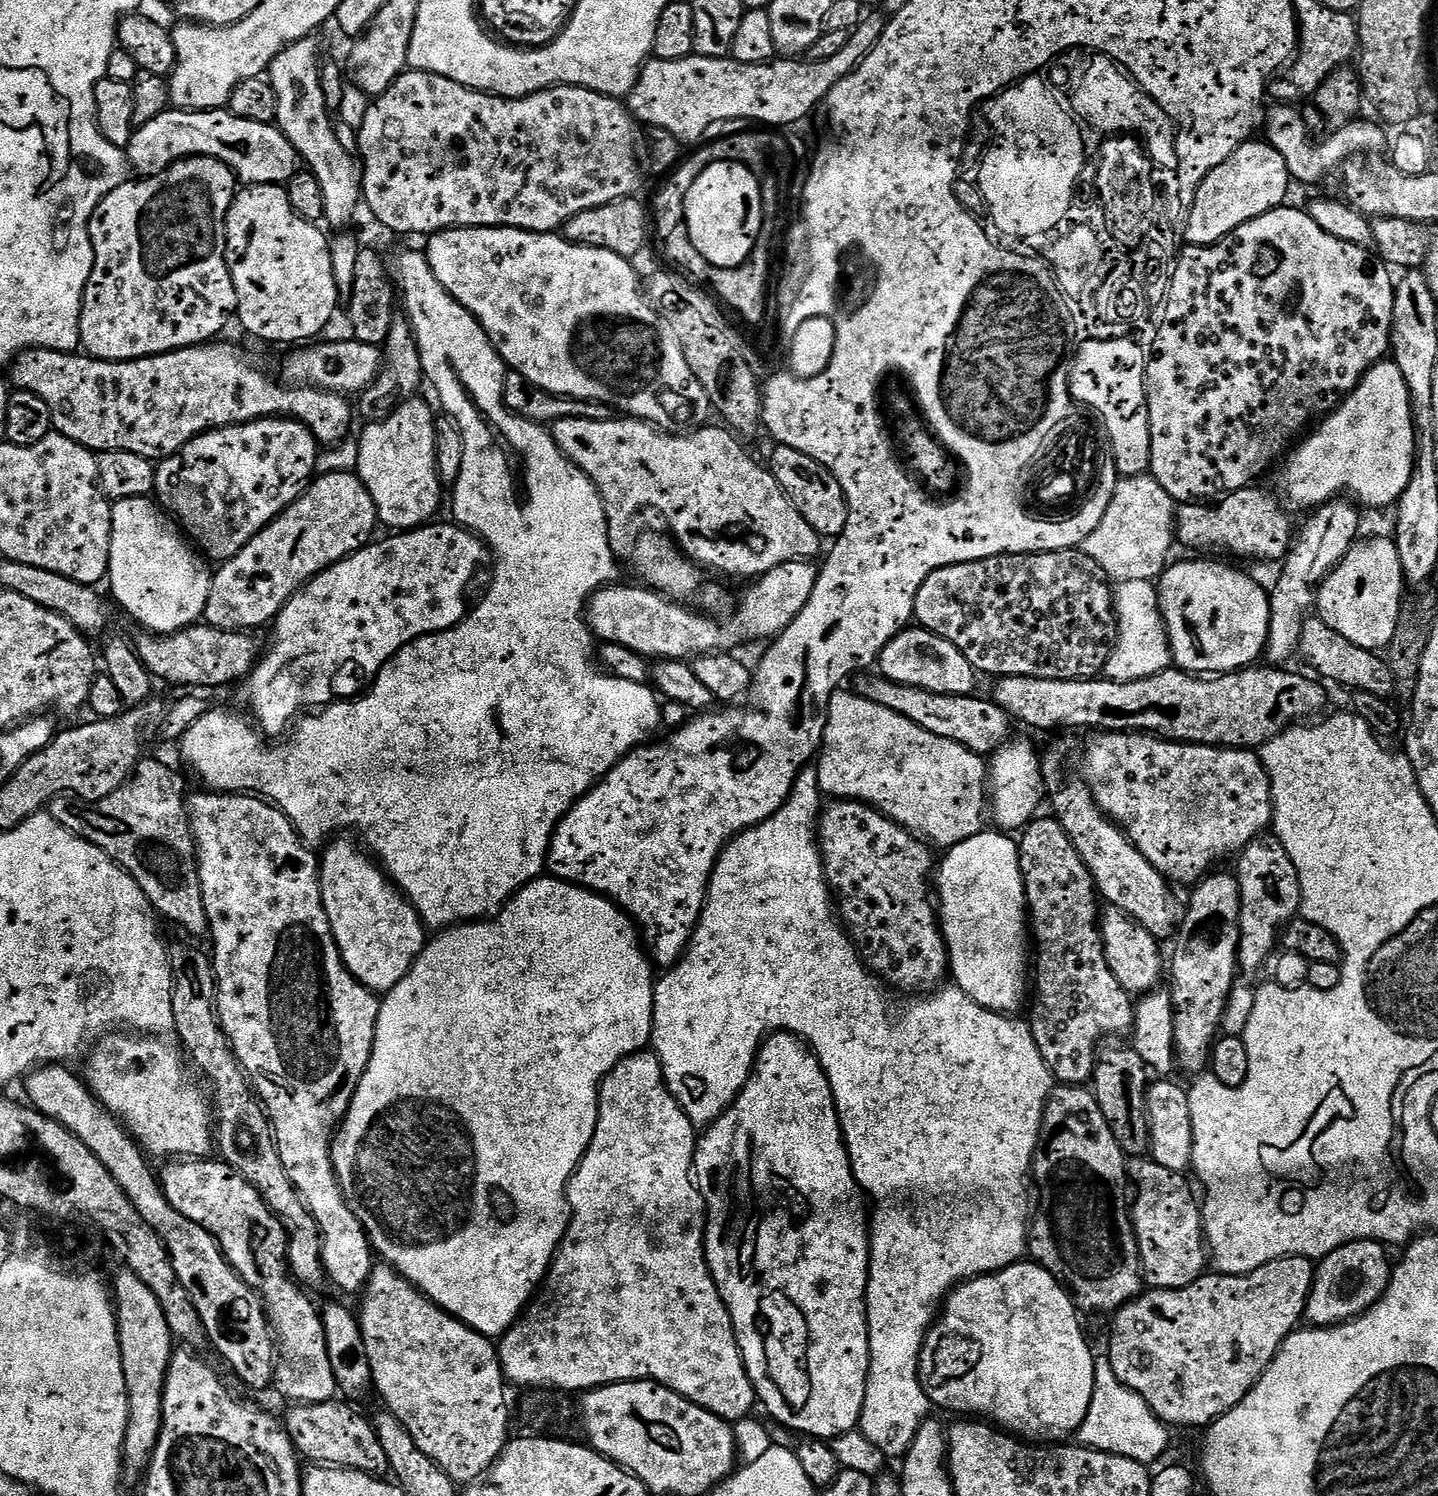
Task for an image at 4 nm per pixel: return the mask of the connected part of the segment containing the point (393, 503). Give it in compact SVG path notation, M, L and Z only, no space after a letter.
M413 398L400 406L390 418L377 424L368 424L360 436L360 449L356 452L355 471L360 481L370 490L374 498L376 514L381 525L388 530L411 530L422 528L437 519L436 511L440 508L440 488L442 481L440 471L436 468L436 422L432 408L421 398Z

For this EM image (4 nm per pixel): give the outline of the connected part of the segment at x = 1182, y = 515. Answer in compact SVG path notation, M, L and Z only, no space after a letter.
M1249 486L1247 488L1243 488L1242 490L1238 490L1237 492L1227 493L1227 495L1225 495L1223 499L1221 499L1219 503L1217 503L1221 503L1220 505L1217 506L1217 508L1204 508L1208 506L1205 506L1203 503L1200 502L1181 503L1176 510L1174 535L1175 539L1179 541L1179 543L1181 540L1181 542L1184 543L1185 546L1188 548L1225 548L1225 550L1228 551L1230 555L1245 556L1245 558L1248 560L1276 560L1276 562L1283 561L1284 557L1288 555L1288 549L1292 547L1292 542L1294 539L1294 528L1292 532L1292 520L1290 517L1287 516L1286 513L1284 513L1285 505L1281 503L1279 499L1277 499L1278 501L1276 501L1270 493L1263 492L1262 489L1256 487L1260 486Z

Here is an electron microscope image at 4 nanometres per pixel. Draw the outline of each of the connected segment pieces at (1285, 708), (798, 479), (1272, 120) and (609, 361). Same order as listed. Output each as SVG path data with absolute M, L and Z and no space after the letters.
M1173 666L1164 672L1159 672L1158 674L1154 674L1150 678L1146 678L1145 680L1135 680L1134 682L1118 682L1117 680L1110 680L1107 678L1093 678L1090 680L1038 680L1036 678L1026 678L1025 676L1001 676L999 679L995 681L996 689L993 690L992 694L990 694L991 699L995 701L995 704L998 705L1004 711L1004 713L1010 717L1013 721L1021 720L1024 724L1029 724L1032 728L1096 728L1092 730L1099 730L1100 732L1139 732L1141 734L1151 734L1153 736L1160 737L1161 740L1174 740L1177 744L1209 744L1212 748L1247 748L1249 750L1259 750L1264 747L1265 744L1268 744L1275 738L1279 736L1281 732L1284 731L1285 728L1291 728L1297 722L1303 721L1300 720L1303 716L1316 716L1319 717L1324 707L1328 704L1328 692L1329 689L1325 687L1323 683L1317 682L1315 679L1307 680L1304 676L1299 676L1296 672L1284 672L1288 670L1281 670L1276 666L1263 666L1264 668L1260 668L1261 666L1249 666L1239 672L1229 672L1227 674L1217 675L1215 678L1201 678L1199 675L1193 674L1191 672L1181 672L1179 668Z
M781 444L774 448L770 471L788 501L794 506L794 510L802 514L806 522L810 522L810 526L820 537L840 536L848 521L848 503L842 494L842 486L838 486L838 478L834 478L834 474L826 470L826 466L790 446Z
M1269 107L1266 112L1266 140L1278 150L1278 154L1282 154L1282 158L1286 158L1288 174L1293 181L1316 184L1319 180L1326 179L1336 167L1337 171L1345 162L1363 157L1363 152L1376 152L1383 146L1385 129L1379 123L1371 124L1364 119L1357 118L1351 124L1335 129L1329 140L1324 140L1321 144L1312 144L1311 138L1308 137L1308 124L1298 109Z
M448 228L445 232L433 232L427 237L426 244L426 255L430 262L430 270L434 270L434 278L442 282L442 286L463 308L474 314L474 318L486 330L494 350L502 357L505 365L511 371L522 374L522 378L526 378L534 386L553 392L555 396L567 396L569 400L604 404L625 417L643 420L644 423L669 434L688 434L709 423L708 415L711 417L714 412L710 398L706 390L702 390L702 382L694 378L690 362L686 362L686 354L682 354L678 338L674 338L674 330L648 301L642 280L640 284L635 270L632 269L633 261L629 257L619 256L605 248L586 248L583 244L571 244L560 234L534 232L528 235L520 228Z

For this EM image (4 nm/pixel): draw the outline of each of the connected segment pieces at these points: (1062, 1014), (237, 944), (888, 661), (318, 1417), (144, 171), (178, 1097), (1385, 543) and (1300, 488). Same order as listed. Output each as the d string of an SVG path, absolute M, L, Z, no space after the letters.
M1037 818L1027 828L1023 829L1022 835L1018 840L1018 847L1020 850L1020 869L1022 870L1022 878L1024 879L1026 912L1030 917L1030 932L1034 937L1034 988L1036 984L1036 997L1032 1000L1032 1020L1030 1019L1032 1037L1042 1054L1042 1058L1046 1062L1046 1066L1060 1084L1084 1086L1091 1081L1092 1071L1096 1069L1096 1054L1098 1051L1096 1043L1103 1041L1105 1038L1120 1038L1125 1034L1131 1033L1134 1000L1133 997L1128 995L1126 990L1122 990L1122 986L1118 986L1118 978L1114 978L1114 974L1110 974L1110 966L1106 966L1104 943L1100 940L1100 929L1097 927L1098 912L1096 916L1096 900L1098 904L1098 896L1094 891L1092 876L1086 870L1086 866L1082 862L1082 858L1078 852L1074 850L1070 838L1066 834L1066 830L1062 830L1062 826L1055 818L1048 818L1048 820Z
M207 794L208 796L196 796L191 797L190 800L190 819L192 822L192 837L196 840L196 860L200 863L200 881L202 882L202 898L204 899L204 909L208 915L208 932L210 937L212 936L212 948L210 947L210 959L212 962L212 970L216 974L216 1014L220 1017L220 1025L222 1030L226 1034L228 1041L232 1043L232 1049L236 1055L236 1061L239 1062L241 1068L244 1069L251 1087L254 1089L259 1101L264 1105L272 1122L272 1132L276 1136L276 1145L278 1146L278 1154L282 1158L282 1166L286 1166L286 1174L290 1174L290 1182L296 1187L296 1193L304 1200L304 1205L310 1210L310 1214L314 1218L314 1222L320 1227L320 1235L324 1238L324 1246L322 1248L322 1254L324 1258L324 1270L329 1281L332 1280L341 1288L344 1292L360 1292L365 1291L368 1280L372 1277L372 1269L374 1267L374 1249L372 1247L372 1241L368 1239L367 1234L364 1233L364 1227L362 1222L358 1222L358 1218L354 1218L354 1212L350 1210L350 1206L346 1202L346 1198L342 1194L340 1189L340 1179L336 1177L336 1171L332 1165L332 1141L336 1135L337 1127L344 1115L348 1112L350 1102L354 1098L356 1093L356 1087L360 1085L360 1079L362 1074L368 1069L368 1063L370 1062L370 1054L372 1053L372 1047L374 1046L374 1038L376 1037L376 1027L378 1026L378 1014L380 1013L380 1002L381 997L377 993L373 992L371 988L360 983L360 981L353 978L348 967L344 965L344 959L340 957L340 951L336 945L336 940L332 936L332 927L328 921L328 915L324 909L324 903L320 897L320 866L318 863L318 856L309 845L305 844L300 839L299 834L296 833L296 828L290 821L288 816L281 812L275 804L269 802L267 799L261 798L255 794Z
M919 626L909 627L892 639L880 652L879 673L895 684L924 689L938 695L971 695L978 679L965 655L953 643Z
M333 1398L321 1404L298 1404L289 1407L286 1431L296 1447L297 1453L305 1461L316 1466L333 1468L353 1468L369 1474L384 1474L389 1471L386 1450L378 1442L378 1434L373 1421L360 1412L355 1412L353 1405Z
M169 110L154 122L139 125L132 133L126 149L129 169L137 177L157 176L172 164L187 160L189 156L209 156L221 160L235 172L245 185L279 184L287 185L297 175L298 157L292 145L279 127L262 122L250 122L238 118L227 110L211 112L185 112Z
M109 1034L96 1041L87 1053L88 1065L82 1071L83 1079L92 1095L112 1114L122 1121L145 1153L164 1158L204 1158L214 1148L214 1112L209 1101L188 1088L184 1081L184 1064L181 1053L163 1039L147 1034Z
M1376 536L1373 540L1364 539L1357 539L1351 550L1342 558L1342 562L1321 584L1320 591L1316 594L1316 608L1319 619L1324 620L1330 630L1338 630L1342 638L1350 638L1354 646L1384 650L1396 633L1400 606L1406 599L1406 583L1395 539L1388 537L1387 540L1384 536Z
M1381 362L1374 365L1362 377L1360 385L1341 400L1340 407L1319 421L1318 427L1320 429L1309 440L1301 439L1295 445L1296 453L1294 448L1291 455L1287 457L1289 460L1284 468L1285 497L1283 496L1283 499L1296 508L1315 510L1329 500L1347 494L1357 505L1365 509L1366 507L1390 507L1391 509L1406 490L1411 480L1412 467L1415 466L1412 403L1410 394L1406 390L1406 378L1402 378L1402 370L1398 370L1394 362Z

